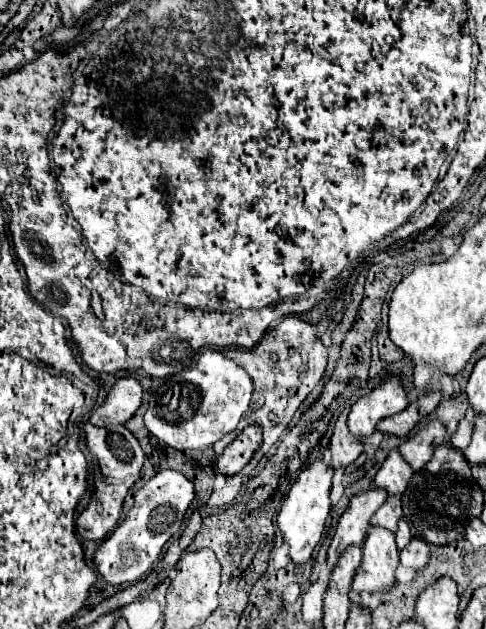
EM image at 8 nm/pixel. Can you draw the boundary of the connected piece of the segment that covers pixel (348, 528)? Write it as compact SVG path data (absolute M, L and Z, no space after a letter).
M375 486L349 498L349 504L339 518L335 536L327 550L329 568L333 568L337 564L343 548L347 548L349 544L363 544L367 530L369 530L369 518L385 502L385 498L387 498L387 492L379 490Z

